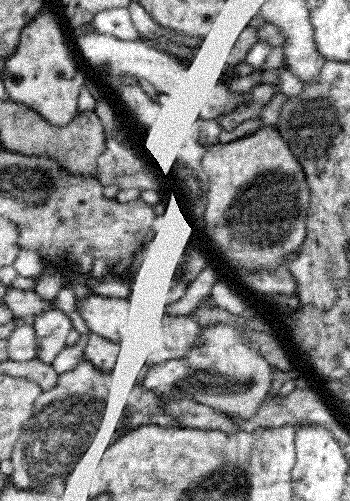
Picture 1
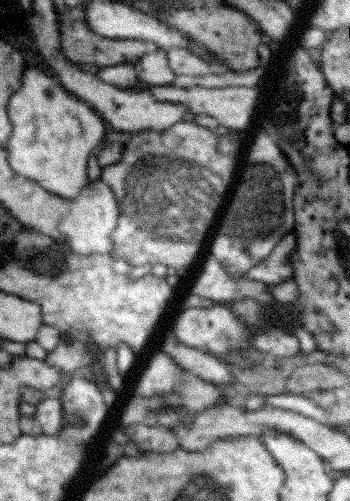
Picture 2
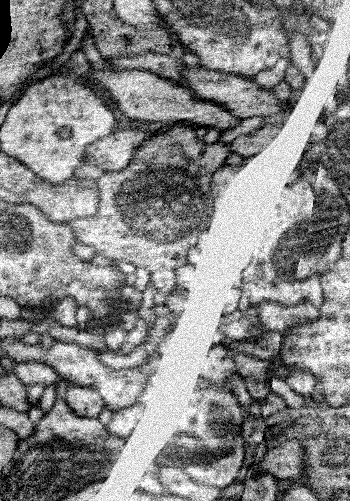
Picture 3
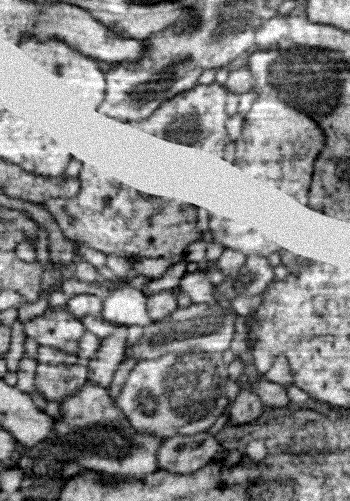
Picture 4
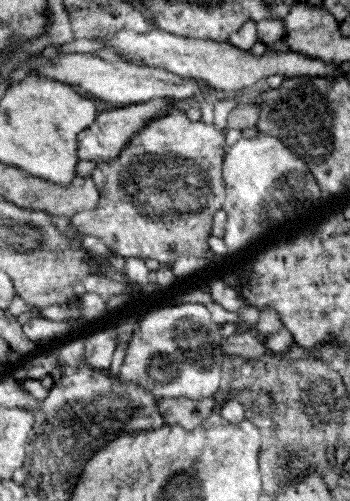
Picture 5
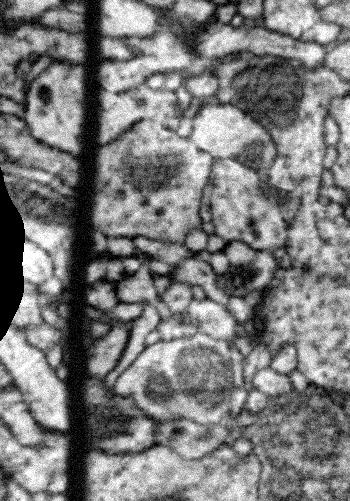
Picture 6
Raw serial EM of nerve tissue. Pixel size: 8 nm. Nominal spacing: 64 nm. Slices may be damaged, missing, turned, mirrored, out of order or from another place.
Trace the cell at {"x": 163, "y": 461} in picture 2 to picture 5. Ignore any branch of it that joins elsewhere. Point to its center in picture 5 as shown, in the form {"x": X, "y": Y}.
{"x": 158, "y": 496}

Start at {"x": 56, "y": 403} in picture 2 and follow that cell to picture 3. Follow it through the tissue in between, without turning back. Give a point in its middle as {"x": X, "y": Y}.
{"x": 11, "y": 394}

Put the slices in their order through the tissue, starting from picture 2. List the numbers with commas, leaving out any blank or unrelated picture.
2, 1, 3, 5, 6, 4

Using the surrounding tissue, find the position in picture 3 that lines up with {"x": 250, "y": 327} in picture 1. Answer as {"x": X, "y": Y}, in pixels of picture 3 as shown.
{"x": 226, "y": 400}

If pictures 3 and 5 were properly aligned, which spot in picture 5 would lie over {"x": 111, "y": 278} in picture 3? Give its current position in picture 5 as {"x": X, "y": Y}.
{"x": 132, "y": 274}

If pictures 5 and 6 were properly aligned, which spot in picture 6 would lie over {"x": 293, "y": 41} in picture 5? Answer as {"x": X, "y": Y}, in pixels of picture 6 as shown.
{"x": 272, "y": 20}

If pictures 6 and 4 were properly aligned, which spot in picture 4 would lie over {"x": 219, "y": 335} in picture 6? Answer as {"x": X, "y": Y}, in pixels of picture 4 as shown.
{"x": 211, "y": 342}

